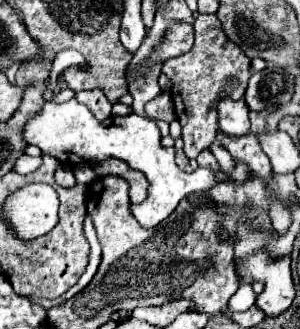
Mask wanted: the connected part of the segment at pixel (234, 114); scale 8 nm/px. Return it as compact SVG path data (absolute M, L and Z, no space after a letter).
M222 98L218 102L218 126L222 132L230 136L242 136L250 130L250 120L248 120L248 106L244 100L232 100L232 98Z

